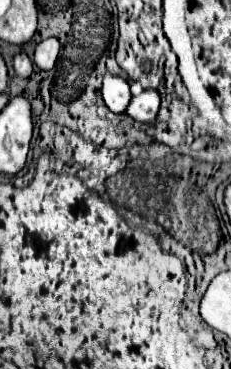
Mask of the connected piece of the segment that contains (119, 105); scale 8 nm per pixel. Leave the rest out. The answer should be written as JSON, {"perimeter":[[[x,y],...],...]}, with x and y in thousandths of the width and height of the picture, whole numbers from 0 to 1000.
{"perimeter":[[[481,198],[455,203],[446,214],[446,236],[437,236],[455,285],[489,301],[489,306],[541,306],[558,274],[567,274],[567,247],[558,247],[558,225],[524,209],[498,209]]]}

